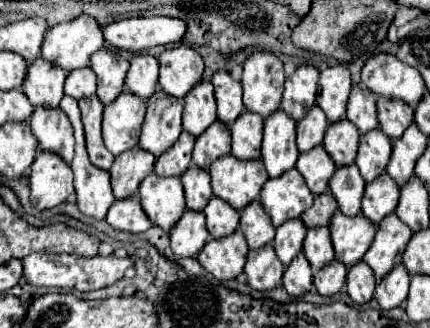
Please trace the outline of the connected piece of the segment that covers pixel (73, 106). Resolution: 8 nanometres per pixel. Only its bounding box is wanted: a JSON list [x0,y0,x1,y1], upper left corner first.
[60,96,116,220]

